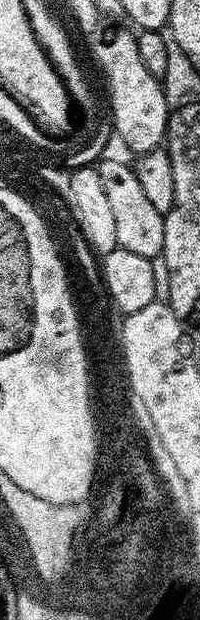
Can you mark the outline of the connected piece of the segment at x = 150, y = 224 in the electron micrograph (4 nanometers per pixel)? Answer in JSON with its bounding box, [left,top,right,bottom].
[96,159,165,260]

